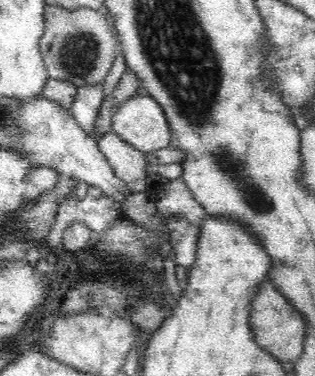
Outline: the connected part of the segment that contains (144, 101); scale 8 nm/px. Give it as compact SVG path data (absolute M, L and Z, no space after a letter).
M136 95L117 106L111 131L142 152L172 146L172 135L164 109L150 96Z

